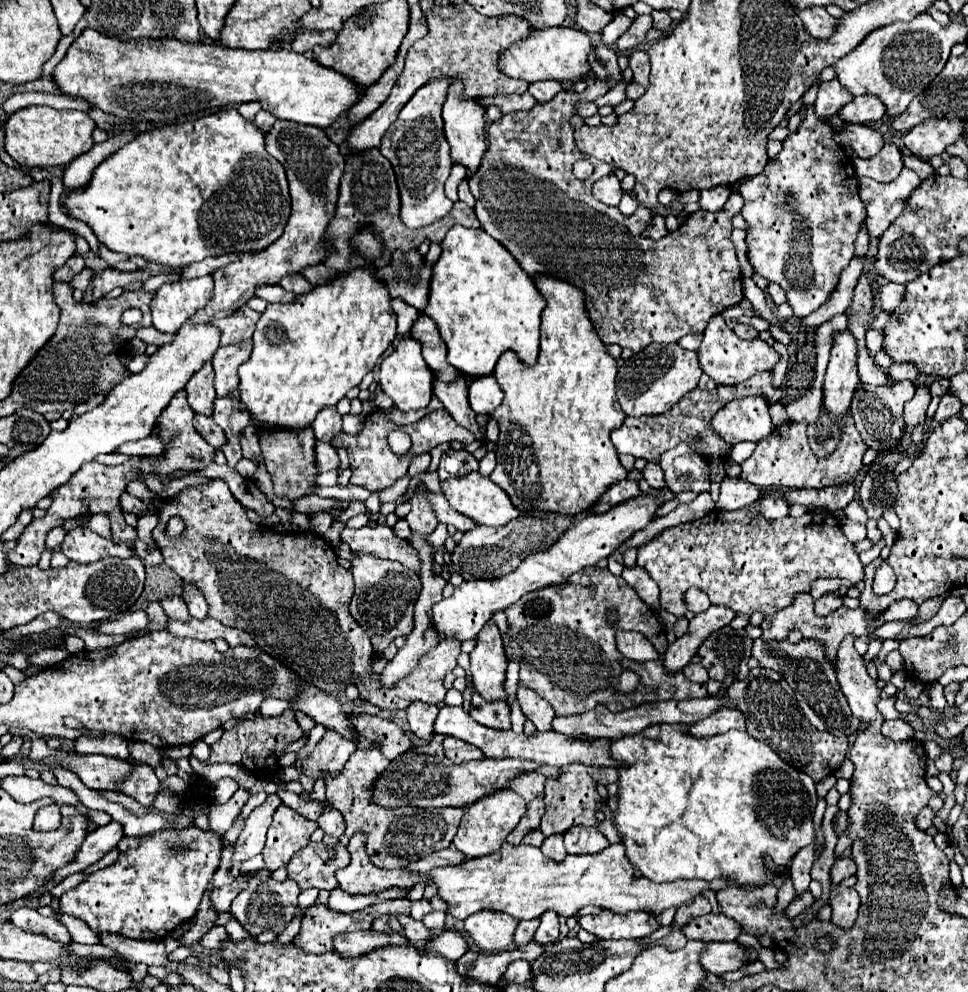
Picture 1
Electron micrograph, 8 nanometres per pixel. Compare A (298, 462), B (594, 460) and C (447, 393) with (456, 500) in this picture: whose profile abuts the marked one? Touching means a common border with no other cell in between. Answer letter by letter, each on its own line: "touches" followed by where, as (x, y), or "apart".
A: apart
B: touches (505, 494)
C: apart

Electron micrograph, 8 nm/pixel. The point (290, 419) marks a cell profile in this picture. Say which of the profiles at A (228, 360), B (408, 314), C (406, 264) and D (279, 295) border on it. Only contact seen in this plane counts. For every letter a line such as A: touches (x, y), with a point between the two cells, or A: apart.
A: touches (242, 364)
B: touches (396, 317)
C: touches (384, 284)
D: touches (282, 302)

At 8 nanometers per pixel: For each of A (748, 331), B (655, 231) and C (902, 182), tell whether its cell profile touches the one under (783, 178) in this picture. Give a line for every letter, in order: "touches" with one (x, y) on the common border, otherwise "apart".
A: apart
B: apart
C: touches (861, 201)

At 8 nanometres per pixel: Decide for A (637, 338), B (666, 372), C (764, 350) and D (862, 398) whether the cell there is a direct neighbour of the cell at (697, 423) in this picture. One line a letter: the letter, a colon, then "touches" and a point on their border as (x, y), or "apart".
A: apart
B: touches (665, 411)
C: touches (746, 380)
D: apart

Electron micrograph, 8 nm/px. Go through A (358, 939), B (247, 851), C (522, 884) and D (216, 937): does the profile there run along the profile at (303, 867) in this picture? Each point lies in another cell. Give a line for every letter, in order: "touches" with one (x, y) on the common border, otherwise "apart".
A: apart
B: apart
C: touches (343, 867)
D: apart

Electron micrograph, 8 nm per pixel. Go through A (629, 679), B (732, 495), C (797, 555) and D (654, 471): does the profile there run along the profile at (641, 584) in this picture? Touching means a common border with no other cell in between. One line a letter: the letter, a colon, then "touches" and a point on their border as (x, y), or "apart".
A: apart
B: apart
C: touches (653, 580)
D: apart

